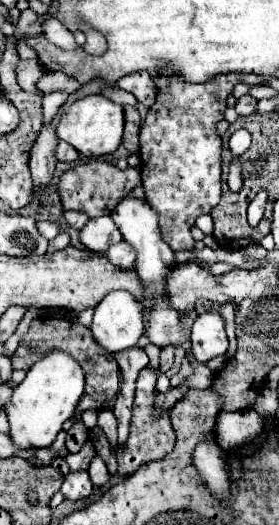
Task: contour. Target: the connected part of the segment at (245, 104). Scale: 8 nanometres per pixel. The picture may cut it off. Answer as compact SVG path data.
M243 95L243 97L237 101L237 105L235 105L235 111L237 111L239 115L251 115L255 105L257 105L257 101L255 101L251 95Z

